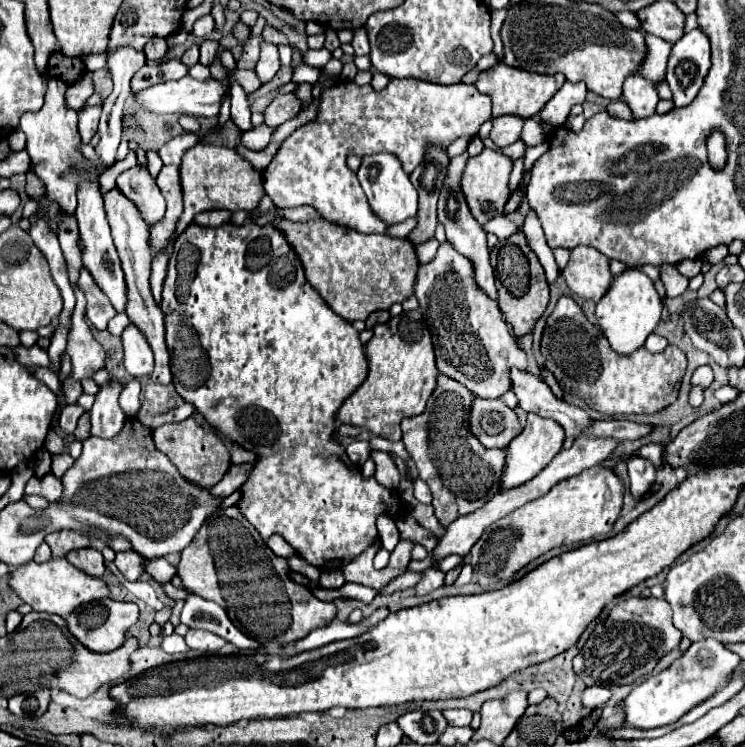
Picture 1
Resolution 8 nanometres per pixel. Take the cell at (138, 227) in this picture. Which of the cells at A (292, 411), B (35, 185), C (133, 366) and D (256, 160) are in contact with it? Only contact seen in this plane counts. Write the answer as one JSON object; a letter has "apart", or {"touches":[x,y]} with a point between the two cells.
{"A":{"touches":[166,343]},"B":"apart","C":{"touches":[148,344]},"D":"apart"}

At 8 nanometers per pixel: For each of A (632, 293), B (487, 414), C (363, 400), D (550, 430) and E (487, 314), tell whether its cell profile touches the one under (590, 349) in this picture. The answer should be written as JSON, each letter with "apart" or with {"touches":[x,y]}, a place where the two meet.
{"A":{"touches":[612,347]},"B":"apart","C":"apart","D":"apart","E":"apart"}

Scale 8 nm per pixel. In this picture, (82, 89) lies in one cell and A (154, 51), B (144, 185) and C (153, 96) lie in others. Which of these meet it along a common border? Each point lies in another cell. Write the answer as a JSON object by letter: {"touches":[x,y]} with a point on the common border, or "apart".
{"A":"apart","B":"apart","C":"apart"}

